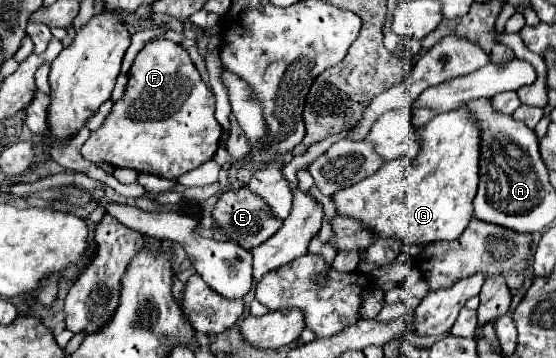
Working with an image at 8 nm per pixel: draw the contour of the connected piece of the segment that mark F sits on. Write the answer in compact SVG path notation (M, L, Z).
M152 39L134 59L128 71L128 85L120 101L114 103L110 115L98 131L82 147L84 159L92 163L110 163L128 167L138 173L152 173L176 181L180 175L210 161L218 149L222 127L214 119L214 93L204 85L190 55L178 43L168 39Z

